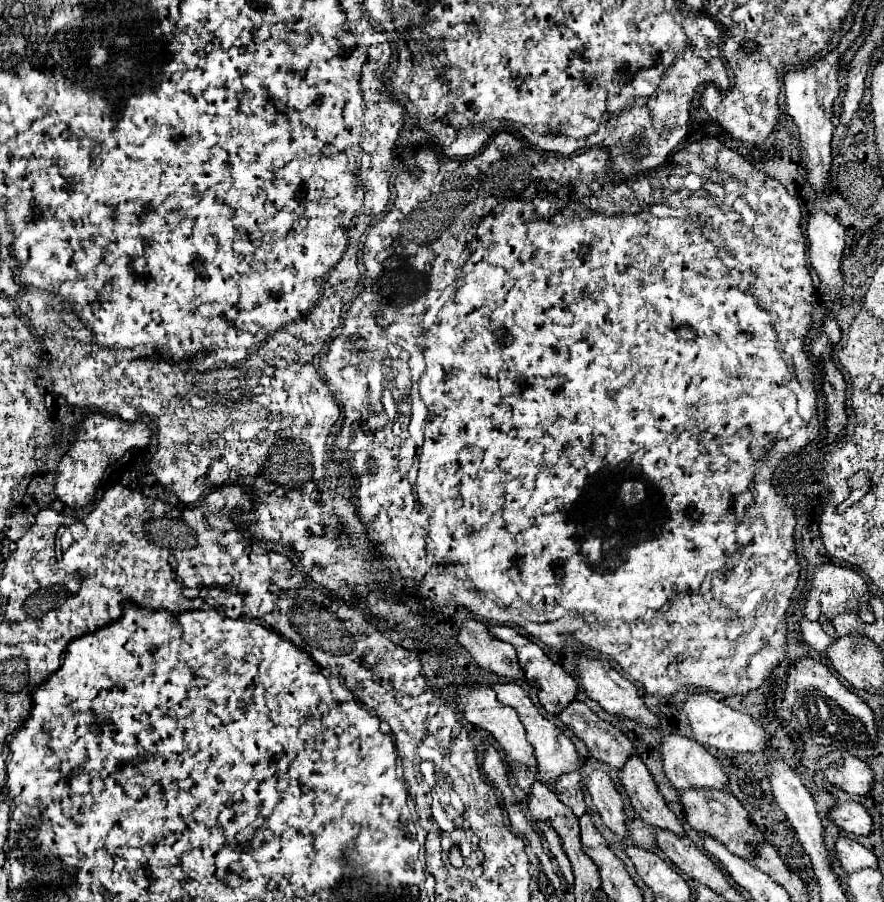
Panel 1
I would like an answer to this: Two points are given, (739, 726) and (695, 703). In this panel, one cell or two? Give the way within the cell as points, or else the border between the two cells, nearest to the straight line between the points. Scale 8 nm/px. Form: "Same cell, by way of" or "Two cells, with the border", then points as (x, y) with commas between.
Same cell, by way of (715, 726)

